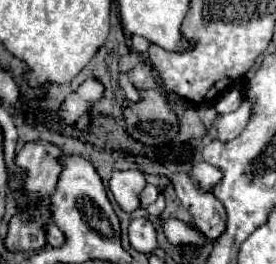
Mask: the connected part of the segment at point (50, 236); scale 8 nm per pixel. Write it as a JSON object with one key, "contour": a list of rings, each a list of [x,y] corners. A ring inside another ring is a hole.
{"contour":[[[47,223],[47,225],[45,225],[45,235],[47,235],[47,243],[49,243],[51,247],[59,247],[59,245],[63,245],[63,241],[65,241],[63,233],[57,229],[55,223]]]}

